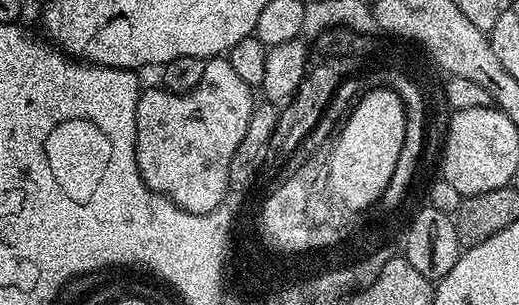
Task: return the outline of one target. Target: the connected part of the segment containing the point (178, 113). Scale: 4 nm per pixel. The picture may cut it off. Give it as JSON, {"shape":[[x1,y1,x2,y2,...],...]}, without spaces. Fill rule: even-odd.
{"shape":[[226,56,210,58,205,67,205,75,201,75,201,83,193,87,193,91,188,93,171,93,165,88,156,87,156,89,144,88,139,94,137,103,137,135,135,136,135,154,137,155,137,167,141,171,141,179,153,192,161,197,168,197,177,207,181,207,190,213,212,213,224,204,223,196,229,193,227,180,229,179,229,163,233,159,233,151,237,151,237,143,245,136,245,127,249,127,249,115,255,109,257,104,256,98,251,98,253,93,252,86,246,85,233,71,233,67,228,63]]}

